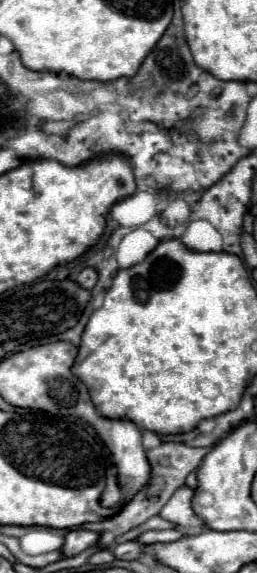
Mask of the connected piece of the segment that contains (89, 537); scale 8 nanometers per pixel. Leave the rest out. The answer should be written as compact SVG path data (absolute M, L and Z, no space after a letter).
M74 529L66 535L66 543L62 547L62 553L66 557L74 557L78 553L82 553L88 547L94 547L100 539L100 533L90 531L90 529Z

